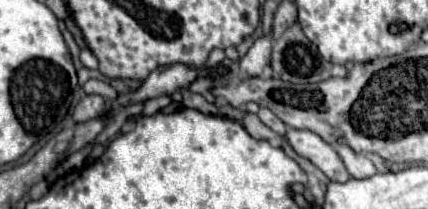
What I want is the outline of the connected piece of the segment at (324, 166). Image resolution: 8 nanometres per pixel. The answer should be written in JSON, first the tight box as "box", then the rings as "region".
{"box":[286,130,350,182],"region":[[[288,130],[286,132],[288,142],[292,144],[292,148],[308,158],[314,166],[318,166],[332,182],[348,182],[350,174],[342,162],[342,158],[338,156],[338,152],[326,144],[320,136],[316,136],[314,132],[308,130]]]}

